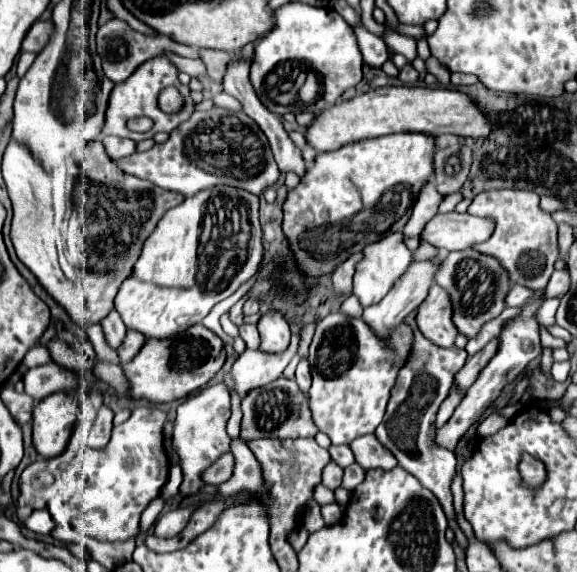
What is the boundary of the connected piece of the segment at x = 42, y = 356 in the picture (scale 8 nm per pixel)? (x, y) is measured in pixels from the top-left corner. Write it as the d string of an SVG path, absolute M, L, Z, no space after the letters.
M33 347L31 351L27 351L23 363L31 369L31 367L37 367L37 365L43 365L43 363L51 363L51 355L49 355L49 349L47 347Z

